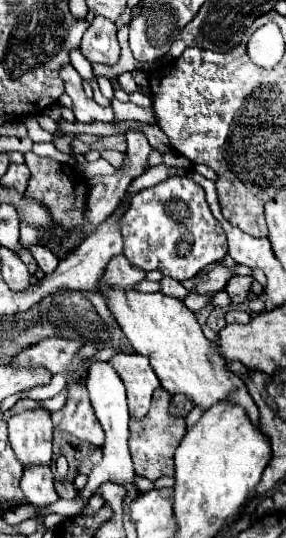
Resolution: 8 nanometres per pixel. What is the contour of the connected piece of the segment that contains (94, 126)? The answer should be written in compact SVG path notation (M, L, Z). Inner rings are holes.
M61 119L57 125L65 133L87 133L87 135L125 135L127 131L139 131L141 121L119 121L119 123L67 123Z

